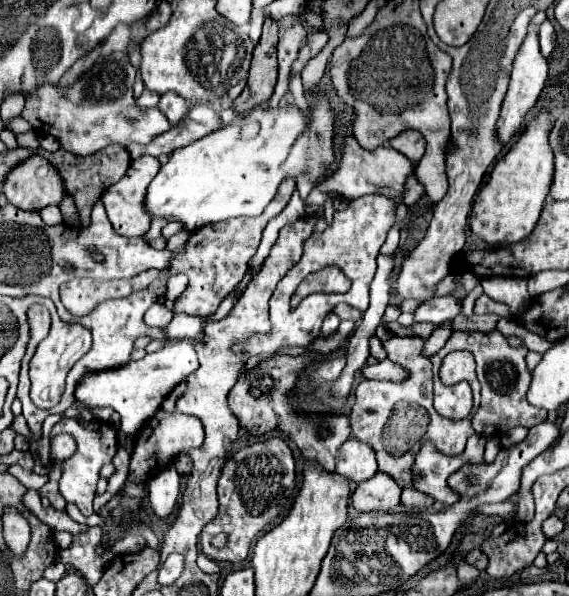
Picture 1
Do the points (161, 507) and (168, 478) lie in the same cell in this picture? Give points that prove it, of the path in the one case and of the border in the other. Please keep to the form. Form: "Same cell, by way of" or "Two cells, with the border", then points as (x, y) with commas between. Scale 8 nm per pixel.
Same cell, by way of (164, 486)

